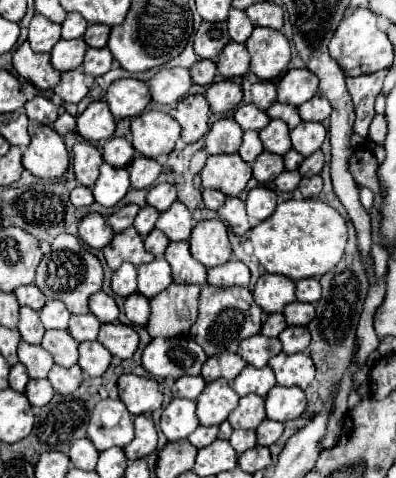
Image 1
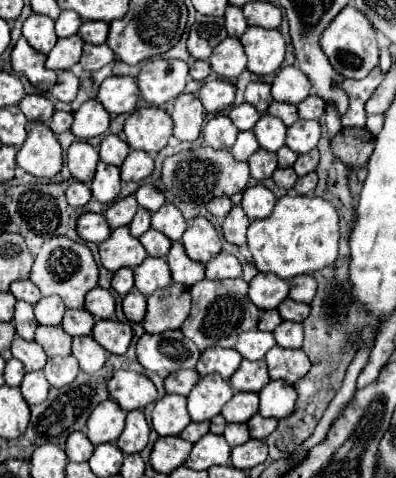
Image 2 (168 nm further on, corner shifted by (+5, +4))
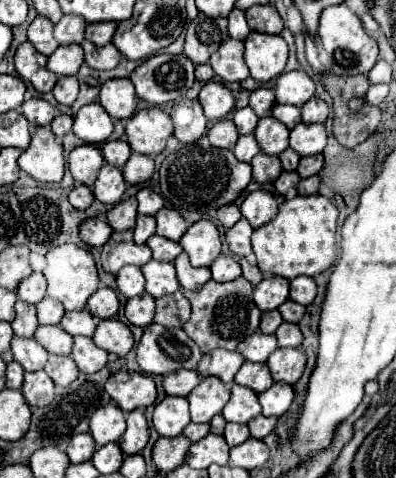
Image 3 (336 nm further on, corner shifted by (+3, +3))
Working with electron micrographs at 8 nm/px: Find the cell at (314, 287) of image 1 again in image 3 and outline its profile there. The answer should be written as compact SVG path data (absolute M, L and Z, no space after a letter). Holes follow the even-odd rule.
M301 275L301 277L295 277L291 281L291 295L289 297L293 301L297 301L301 305L311 305L315 295L317 295L317 285L315 285L315 281L311 277Z

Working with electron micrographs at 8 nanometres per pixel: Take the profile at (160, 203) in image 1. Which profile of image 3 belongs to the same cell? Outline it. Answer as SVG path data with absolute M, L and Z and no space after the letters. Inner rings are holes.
M143 187L137 193L137 201L139 201L139 213L143 213L143 215L155 215L163 207L163 199L147 187Z

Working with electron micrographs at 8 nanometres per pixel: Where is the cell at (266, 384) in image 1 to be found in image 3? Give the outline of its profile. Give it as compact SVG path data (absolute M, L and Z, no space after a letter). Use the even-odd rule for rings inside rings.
M245 361L235 375L235 383L243 385L243 387L249 387L255 393L263 393L263 391L267 391L269 385L273 385L273 379L271 379L269 367L265 363Z

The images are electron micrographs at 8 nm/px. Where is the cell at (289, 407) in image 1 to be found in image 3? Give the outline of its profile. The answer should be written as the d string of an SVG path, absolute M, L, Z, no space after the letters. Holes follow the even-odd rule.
M273 383L267 391L259 395L259 403L263 407L263 415L279 417L293 403L293 389L287 383Z

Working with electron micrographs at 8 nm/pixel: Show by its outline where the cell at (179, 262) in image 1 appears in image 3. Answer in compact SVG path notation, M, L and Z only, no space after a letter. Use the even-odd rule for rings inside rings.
M181 253L175 261L173 261L175 269L177 269L177 279L181 283L183 289L201 289L209 279L211 279L211 271L209 267L193 267L189 263L187 253Z

